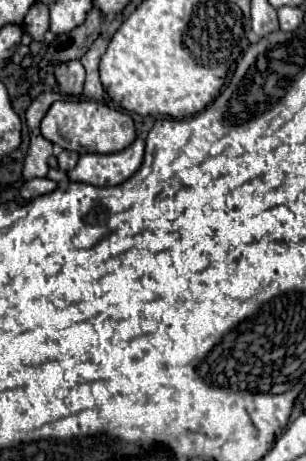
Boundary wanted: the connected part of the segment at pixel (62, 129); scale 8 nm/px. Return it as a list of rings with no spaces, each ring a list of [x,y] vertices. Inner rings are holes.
[[[56,101],[42,119],[42,137],[62,149],[76,153],[116,153],[136,137],[134,121],[128,113],[112,109],[98,101]]]

